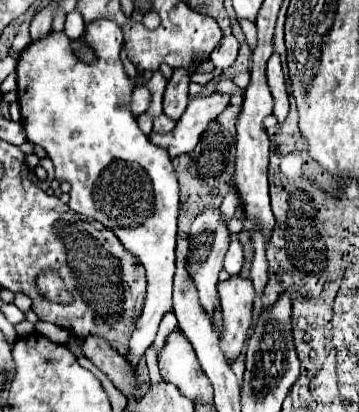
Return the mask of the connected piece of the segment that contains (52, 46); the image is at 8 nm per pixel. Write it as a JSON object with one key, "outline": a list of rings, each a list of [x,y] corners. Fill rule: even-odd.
{"outline":[[[96,20],[96,22],[90,22],[86,24],[86,30],[84,30],[84,40],[88,46],[94,48],[96,52],[96,62],[94,64],[86,64],[80,61],[73,51],[73,40],[70,40],[64,32],[50,32],[46,38],[42,40],[36,40],[36,42],[30,42],[30,46],[20,54],[18,58],[18,104],[20,104],[20,110],[22,110],[22,124],[24,124],[24,130],[26,130],[26,136],[32,144],[40,144],[46,154],[52,158],[54,162],[55,179],[60,182],[68,182],[72,186],[70,190],[70,208],[78,214],[84,214],[88,218],[96,218],[100,224],[104,224],[106,228],[114,230],[116,238],[122,242],[122,246],[134,254],[140,264],[146,268],[146,280],[148,280],[148,290],[146,290],[146,302],[144,302],[144,310],[142,310],[142,316],[138,318],[138,324],[136,324],[136,330],[130,338],[130,358],[128,362],[132,364],[132,368],[136,368],[138,360],[142,358],[142,354],[146,352],[146,348],[154,342],[154,336],[158,332],[158,324],[162,320],[162,316],[166,312],[172,310],[172,276],[174,276],[174,248],[176,248],[176,218],[178,218],[178,180],[176,180],[176,174],[174,174],[174,168],[172,168],[172,160],[168,156],[168,152],[164,148],[158,148],[154,146],[138,128],[136,124],[136,118],[130,114],[130,94],[134,90],[134,86],[140,86],[146,78],[144,76],[138,76],[136,82],[130,82],[130,78],[126,76],[124,72],[124,66],[120,62],[120,50],[122,50],[122,30],[120,26],[114,22],[114,20]]]}

